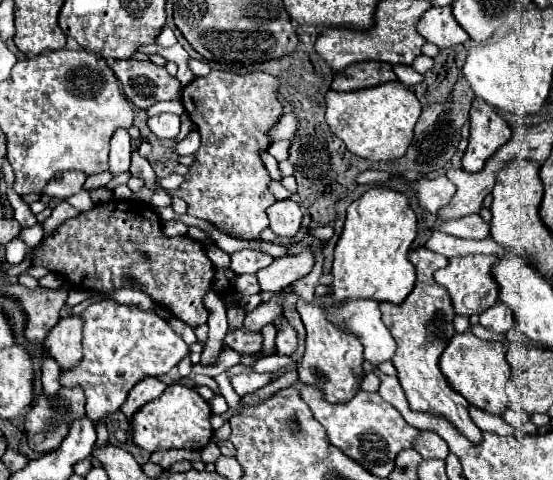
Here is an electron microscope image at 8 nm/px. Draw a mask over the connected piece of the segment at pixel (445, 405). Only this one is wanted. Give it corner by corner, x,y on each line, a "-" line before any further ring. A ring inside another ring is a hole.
426,247
410,251
408,259
416,267
416,285
412,293
404,299
402,305
380,303
382,321
390,329
398,345
396,355
392,357
392,363
398,369
398,381
406,393
406,399
412,411
440,415
448,419
468,441
480,443
482,431
474,425
474,421
468,415
468,401
446,385
446,379
438,369
438,357
442,355
442,349
450,343
450,337
454,335
454,329
452,329
454,309
450,305
450,297
446,289
434,281
434,271
440,267
446,267
448,259

